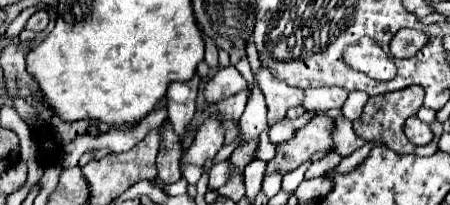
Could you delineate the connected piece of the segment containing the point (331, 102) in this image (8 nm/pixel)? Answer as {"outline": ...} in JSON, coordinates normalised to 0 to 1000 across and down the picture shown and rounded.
{"outline":[[[751,420],[729,429],[680,429],[676,439],[676,527],[680,537],[733,537],[733,527],[760,527],[760,507],[773,478],[773,439],[760,439]]]}

